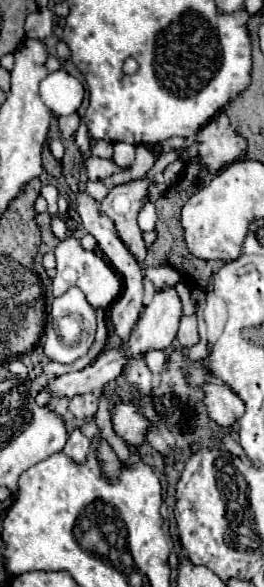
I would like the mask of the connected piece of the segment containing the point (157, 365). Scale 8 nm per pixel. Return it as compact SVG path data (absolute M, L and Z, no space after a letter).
M148 351L148 353L144 355L144 359L146 359L148 369L150 369L152 373L160 373L166 355L164 355L164 351Z

